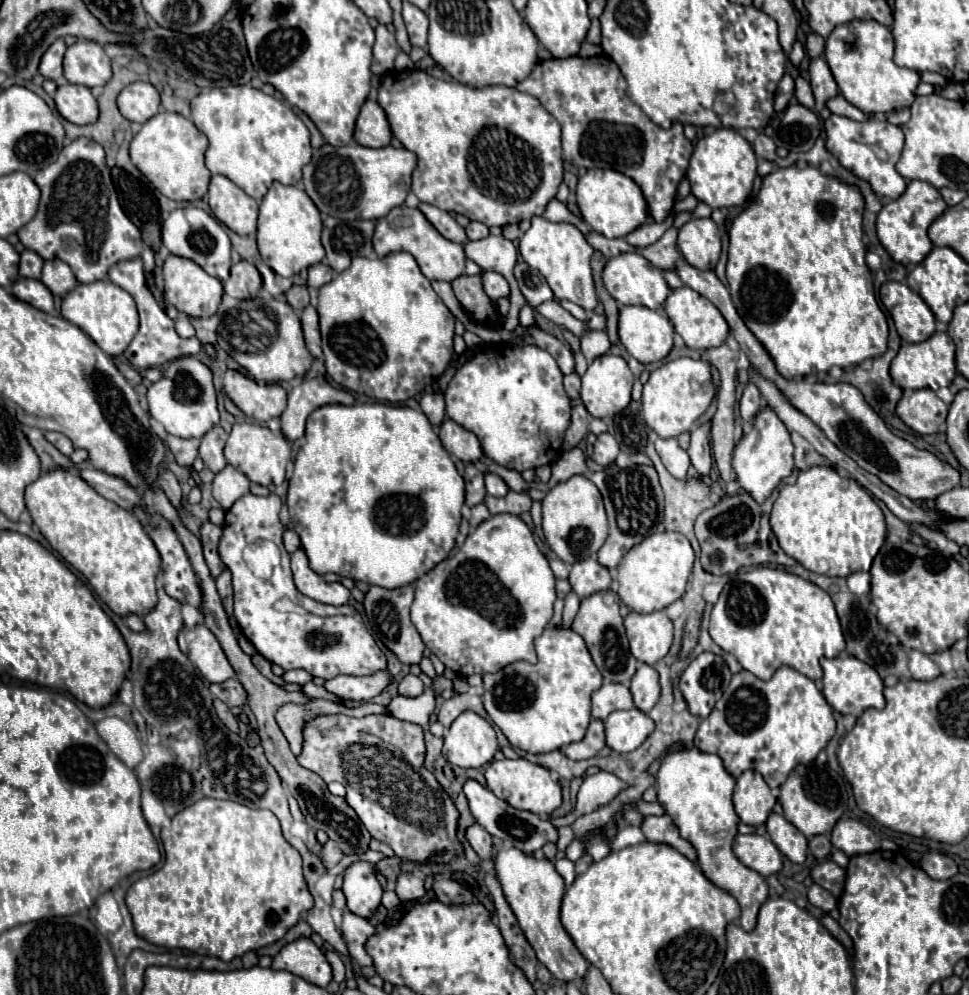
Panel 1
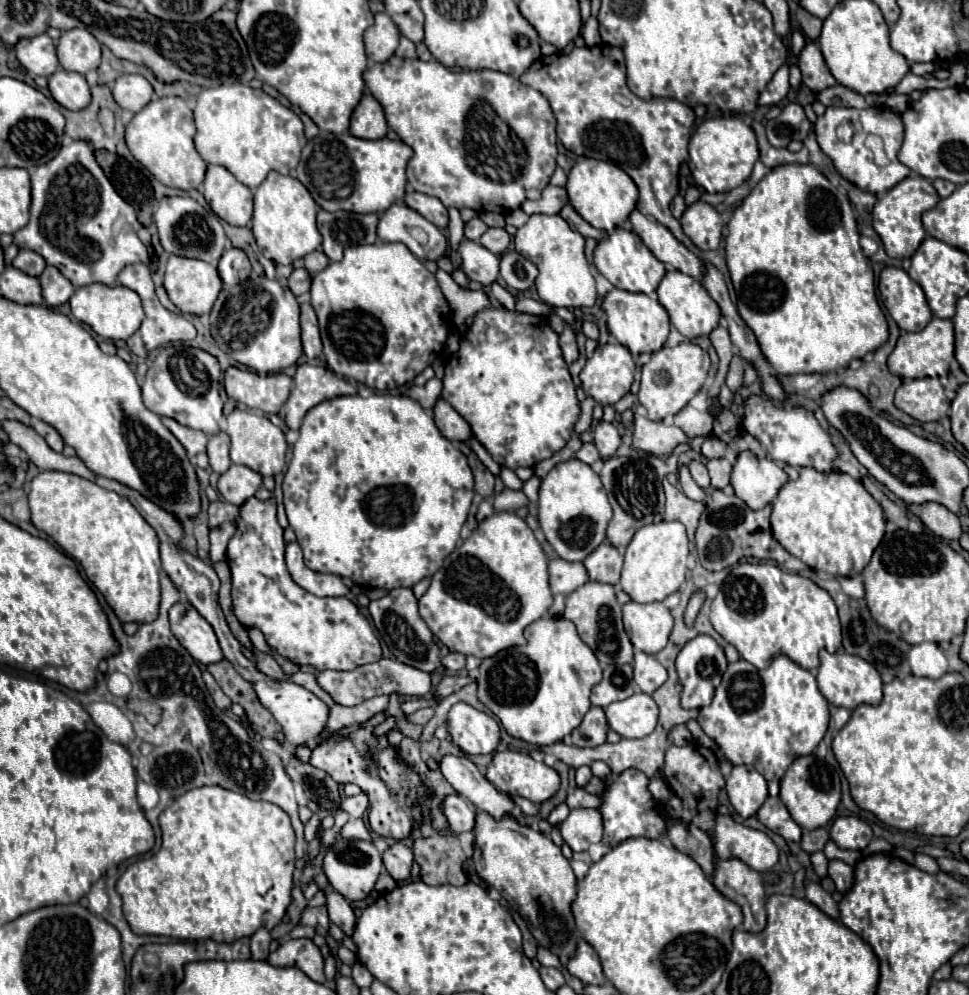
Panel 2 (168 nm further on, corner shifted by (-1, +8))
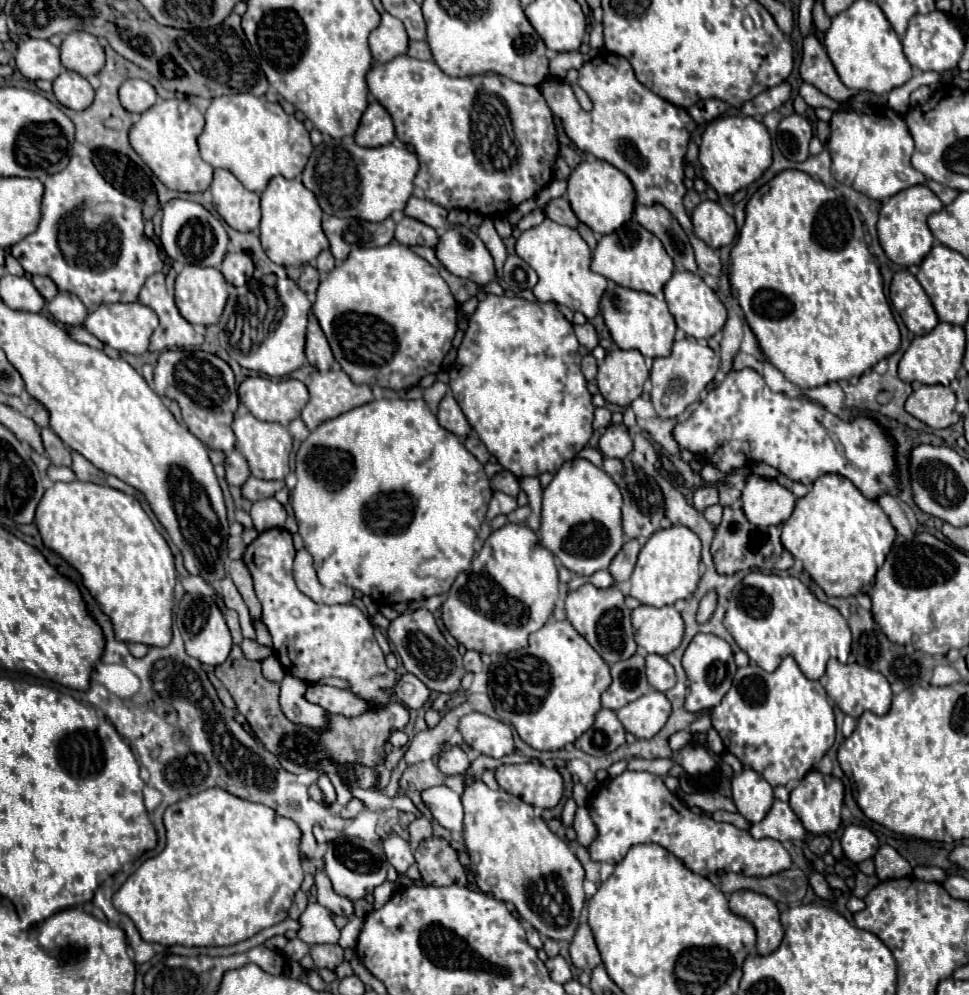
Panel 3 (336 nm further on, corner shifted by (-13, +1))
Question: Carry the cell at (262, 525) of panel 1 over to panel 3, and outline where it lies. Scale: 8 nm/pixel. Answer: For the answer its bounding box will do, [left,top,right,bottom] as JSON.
[244,529,394,709]

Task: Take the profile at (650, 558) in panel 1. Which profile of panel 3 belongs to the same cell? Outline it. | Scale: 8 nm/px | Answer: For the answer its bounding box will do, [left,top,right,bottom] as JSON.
[630,527,700,607]

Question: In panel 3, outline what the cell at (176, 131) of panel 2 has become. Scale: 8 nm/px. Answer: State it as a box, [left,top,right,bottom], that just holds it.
[130,99,214,193]

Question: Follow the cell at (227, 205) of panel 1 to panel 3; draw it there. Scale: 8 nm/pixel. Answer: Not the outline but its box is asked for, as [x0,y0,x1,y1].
[210,169,260,231]

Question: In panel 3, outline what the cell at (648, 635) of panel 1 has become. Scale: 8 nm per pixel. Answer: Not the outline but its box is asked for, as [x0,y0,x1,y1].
[632,605,684,657]

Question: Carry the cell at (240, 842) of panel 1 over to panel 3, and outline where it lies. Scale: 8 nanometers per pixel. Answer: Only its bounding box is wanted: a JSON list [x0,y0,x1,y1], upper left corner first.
[114,787,304,947]

